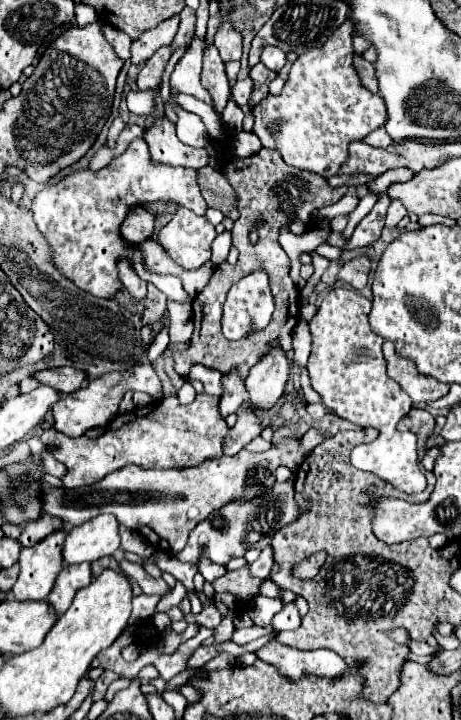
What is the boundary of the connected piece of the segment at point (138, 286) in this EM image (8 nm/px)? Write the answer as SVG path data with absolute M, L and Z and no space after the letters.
M121 260L121 262L119 262L119 276L121 276L121 282L123 282L125 290L127 290L135 300L145 298L145 294L147 294L147 282L143 282L143 280L131 270L131 264L129 264L127 260Z

